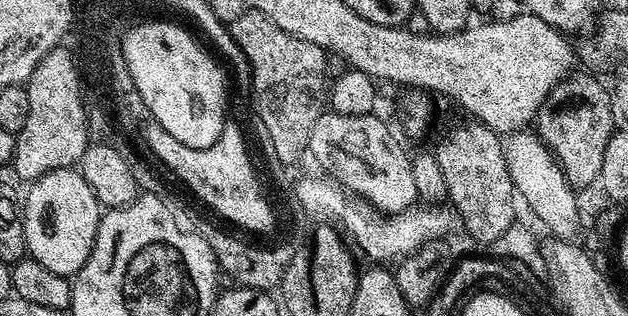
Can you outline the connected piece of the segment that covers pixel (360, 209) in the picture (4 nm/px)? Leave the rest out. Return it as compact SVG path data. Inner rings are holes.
M356 200L349 201L341 209L341 221L345 224L344 232L357 240L356 248L366 253L373 263L396 262L412 252L418 245L422 244L430 235L445 235L445 232L455 225L455 217L448 208L445 207L414 207L407 214L402 214L396 218L394 225L385 226L374 210L368 204L358 203ZM425 208L425 209L421 209ZM449 213L450 214L449 214ZM429 233L429 234L428 234Z

